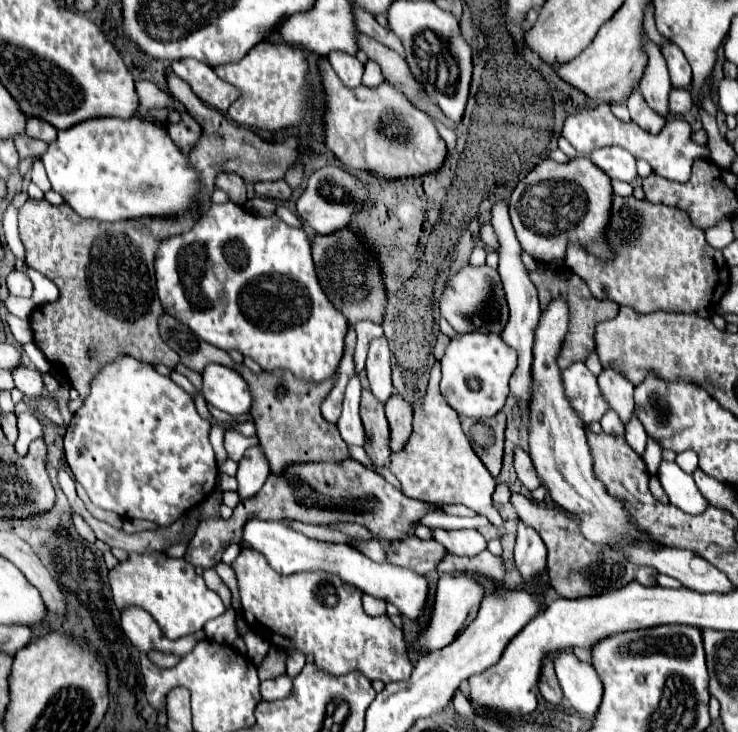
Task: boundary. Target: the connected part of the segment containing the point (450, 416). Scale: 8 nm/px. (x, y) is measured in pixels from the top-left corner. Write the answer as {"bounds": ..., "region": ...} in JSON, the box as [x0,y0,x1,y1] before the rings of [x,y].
{"bounds":[390,362,504,528],"region":[[[436,362],[430,370],[430,384],[428,384],[424,402],[418,404],[416,410],[414,410],[414,432],[412,432],[408,444],[404,446],[404,452],[400,452],[400,456],[392,456],[390,470],[400,480],[402,492],[408,498],[416,498],[416,500],[422,500],[422,502],[428,502],[428,504],[464,504],[464,506],[472,508],[474,512],[484,514],[494,526],[502,528],[504,520],[500,518],[500,514],[492,506],[492,494],[494,494],[496,482],[490,476],[490,472],[484,468],[480,458],[474,456],[474,450],[472,450],[468,438],[464,436],[464,432],[460,428],[460,418],[458,418],[456,412],[452,412],[452,408],[448,408],[448,402],[440,394],[438,384],[440,384],[440,364]]]}

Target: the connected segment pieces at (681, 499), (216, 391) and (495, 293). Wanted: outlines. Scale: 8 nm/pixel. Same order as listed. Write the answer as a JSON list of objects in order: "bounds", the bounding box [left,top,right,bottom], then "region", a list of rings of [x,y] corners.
[{"bounds":[658,462,708,516],"region":[[[662,462],[658,478],[670,502],[682,512],[696,516],[708,508],[708,500],[700,494],[698,486],[694,484],[694,478],[684,470],[680,470],[676,462]]]},{"bounds":[204,364,252,416],"region":[[[210,364],[204,372],[204,398],[218,410],[232,416],[248,414],[252,408],[252,394],[246,380],[232,368]]]},{"bounds":[440,264,508,334],"region":[[[466,264],[458,274],[454,274],[446,282],[440,302],[440,314],[448,320],[448,324],[458,334],[466,334],[474,330],[500,334],[504,324],[508,322],[508,304],[504,300],[504,290],[496,268],[488,268],[486,264],[482,266]]]}]

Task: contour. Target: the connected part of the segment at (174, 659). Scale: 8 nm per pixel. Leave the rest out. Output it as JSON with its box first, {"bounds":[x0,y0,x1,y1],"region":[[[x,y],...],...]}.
{"bounds":[148,650,181,667],"region":[[[152,650],[148,653],[150,660],[157,666],[165,667],[168,663],[172,663],[172,667],[178,664],[181,657],[177,655],[164,654],[162,652]]]}

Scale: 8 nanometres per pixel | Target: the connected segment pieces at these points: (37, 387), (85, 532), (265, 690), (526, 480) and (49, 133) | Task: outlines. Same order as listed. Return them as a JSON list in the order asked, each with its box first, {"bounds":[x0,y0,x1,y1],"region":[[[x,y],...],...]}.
[{"bounds":[12,366,42,400],"region":[[[18,366],[18,368],[12,368],[12,378],[14,378],[14,384],[20,392],[26,394],[26,398],[30,400],[36,400],[40,398],[40,392],[42,392],[42,376],[38,370],[34,368],[28,368],[28,366]]]},{"bounds":[72,512,96,542],"region":[[[72,512],[72,522],[74,522],[74,526],[76,526],[76,532],[78,532],[84,540],[88,540],[88,542],[96,542],[96,536],[94,536],[92,528],[86,524],[86,520],[84,520],[80,514]]]},{"bounds":[260,674,292,702],"region":[[[284,674],[276,680],[266,680],[260,684],[260,696],[262,700],[268,700],[268,702],[274,702],[274,700],[282,700],[290,694],[290,688],[292,688],[292,680]]]},{"bounds":[514,450,542,492],"region":[[[516,450],[516,454],[514,454],[514,468],[516,468],[516,474],[518,474],[520,482],[524,484],[524,488],[526,488],[528,492],[532,492],[532,490],[536,490],[538,486],[542,486],[538,474],[536,474],[536,470],[534,470],[534,464],[532,464],[532,460],[530,460],[530,456],[528,456],[528,452]]]},{"bounds":[26,118,58,142],"region":[[[32,118],[26,120],[26,136],[30,136],[30,138],[42,140],[42,142],[52,142],[52,140],[56,140],[56,134],[58,134],[58,130],[52,128],[48,122],[32,120]]]}]

